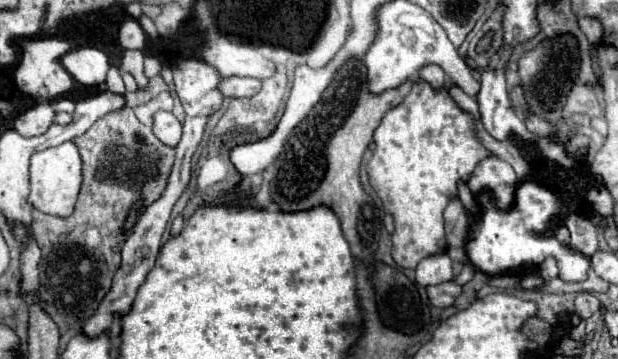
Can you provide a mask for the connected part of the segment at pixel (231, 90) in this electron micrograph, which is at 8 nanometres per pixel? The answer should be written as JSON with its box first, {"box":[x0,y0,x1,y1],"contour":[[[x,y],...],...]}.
{"box":[218,78,260,98],"contour":[[[224,78],[218,84],[218,90],[226,96],[226,98],[246,98],[246,96],[254,96],[254,92],[258,92],[258,84],[260,80],[256,78]]]}

